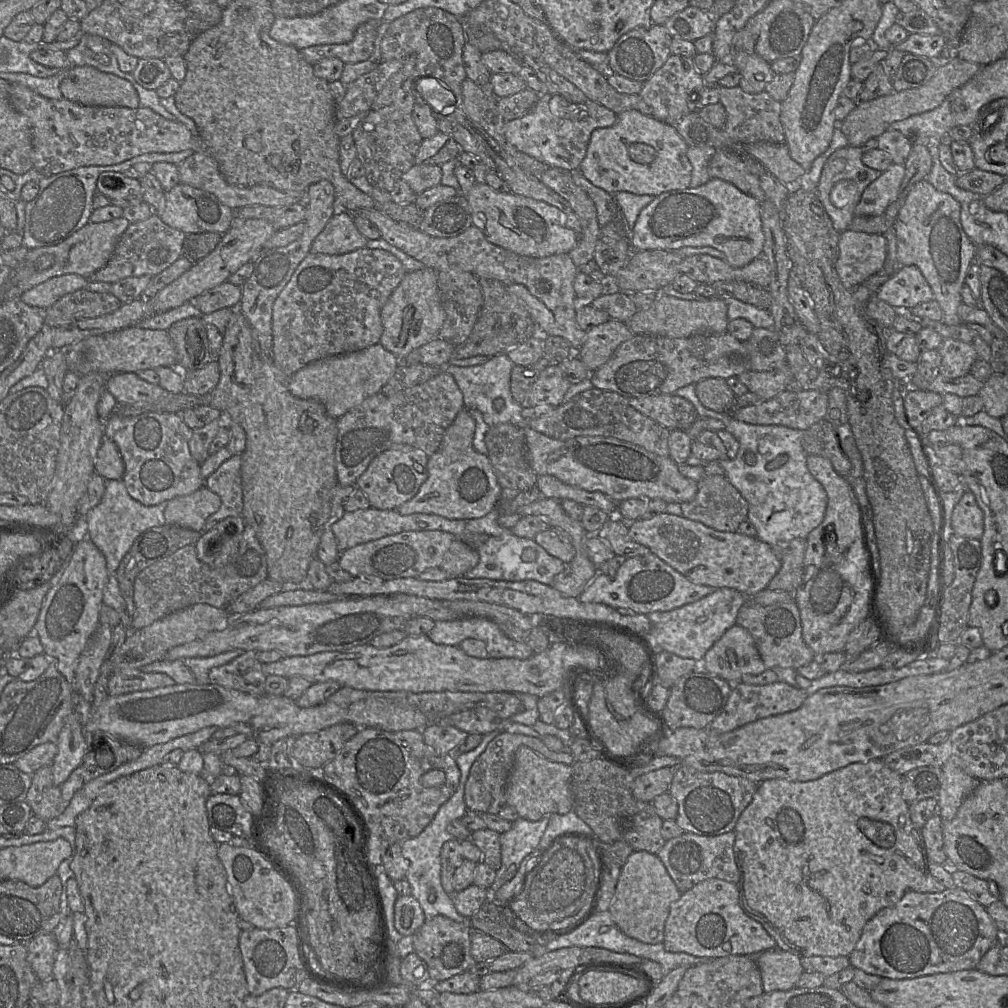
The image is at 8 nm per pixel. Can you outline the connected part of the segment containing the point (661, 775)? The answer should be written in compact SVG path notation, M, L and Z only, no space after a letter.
M678 766L663 767L635 777L633 796L637 800L651 803L658 795L668 793L674 772Z

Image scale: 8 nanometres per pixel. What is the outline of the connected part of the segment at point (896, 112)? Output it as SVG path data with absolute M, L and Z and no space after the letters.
M954 55L940 62L933 77L925 84L900 92L892 92L874 100L858 102L854 110L839 123L841 131L853 147L860 147L868 140L877 138L896 121L937 108L956 88L965 84L982 68L981 65L964 61Z

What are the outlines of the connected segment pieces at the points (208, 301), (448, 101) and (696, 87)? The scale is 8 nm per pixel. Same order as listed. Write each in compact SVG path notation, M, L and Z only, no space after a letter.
M224 282L198 296L194 304L202 314L209 314L224 308L236 309L240 303L241 295L241 287Z
M431 76L422 77L415 81L414 87L437 118L449 115L454 109L456 97L442 81Z
M671 54L664 65L643 83L639 96L650 107L651 116L673 126L683 116L701 108L697 106L697 100L705 85L703 75L695 68L693 58Z

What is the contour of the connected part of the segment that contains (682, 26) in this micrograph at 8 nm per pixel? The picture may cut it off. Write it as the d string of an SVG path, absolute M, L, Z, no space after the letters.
M688 6L671 16L664 23L664 27L672 38L694 42L708 34L713 34L715 23L709 11Z

